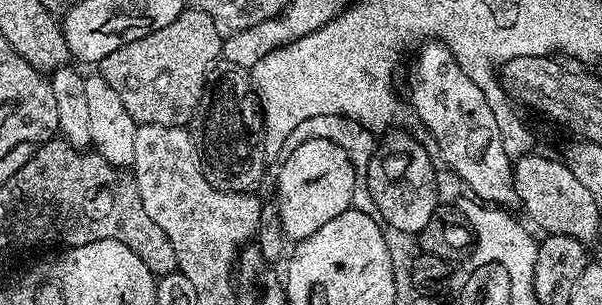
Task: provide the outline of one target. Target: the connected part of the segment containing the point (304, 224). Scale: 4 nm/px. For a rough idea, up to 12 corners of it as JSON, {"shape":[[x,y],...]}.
{"shape":[[307,139],[278,164],[288,240],[352,210],[349,153]]}

